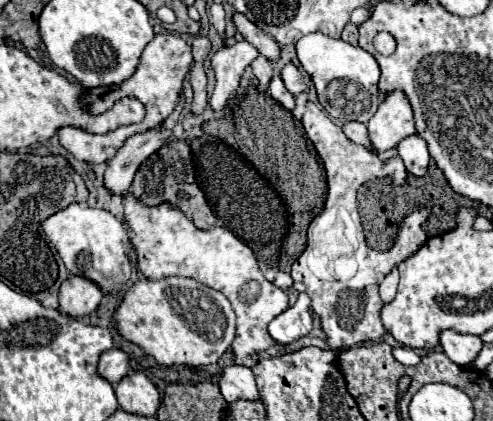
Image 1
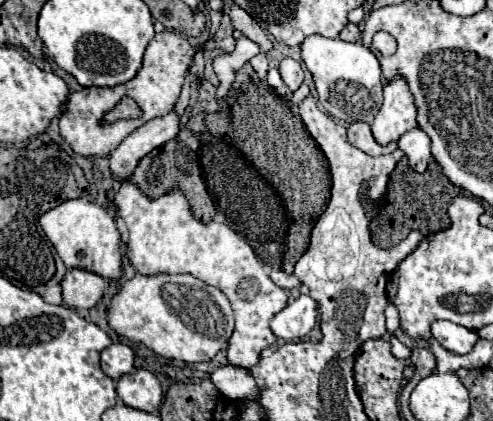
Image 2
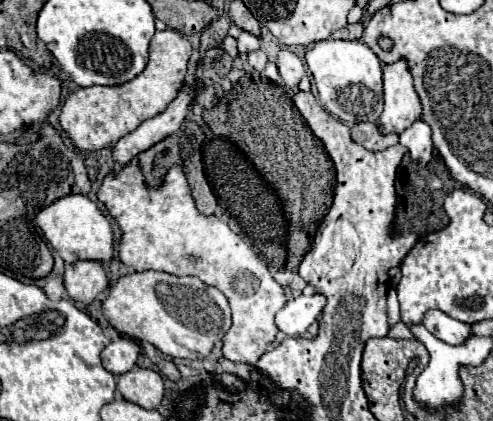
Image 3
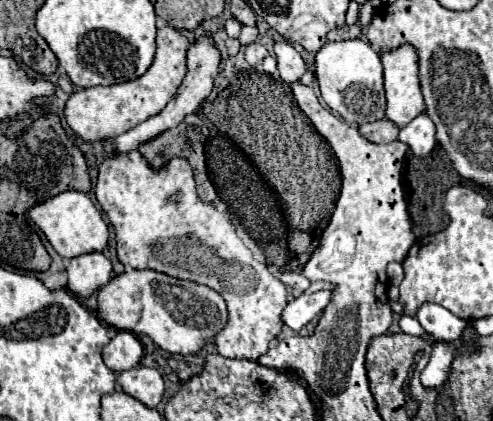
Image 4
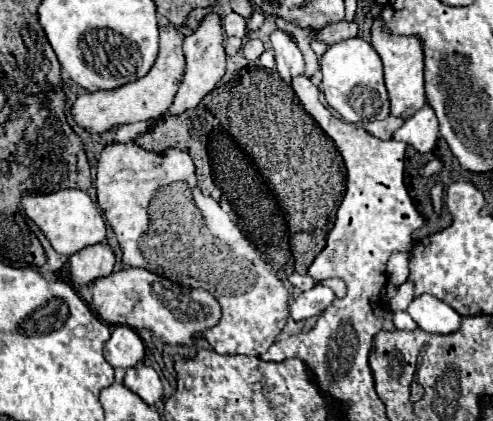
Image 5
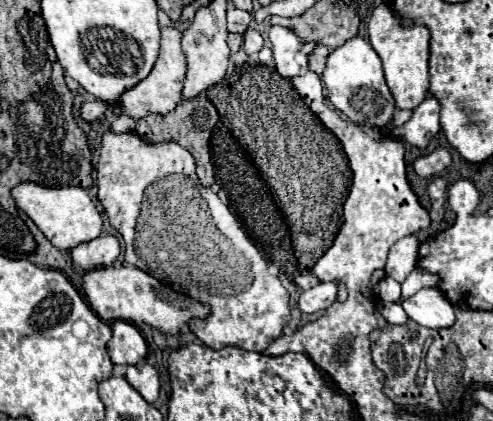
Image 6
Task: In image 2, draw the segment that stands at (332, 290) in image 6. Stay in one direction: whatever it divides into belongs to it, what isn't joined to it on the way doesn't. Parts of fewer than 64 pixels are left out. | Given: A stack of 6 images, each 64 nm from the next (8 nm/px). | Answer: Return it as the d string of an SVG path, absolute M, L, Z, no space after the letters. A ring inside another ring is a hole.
M300 294L282 312L278 312L270 324L276 338L294 340L304 338L316 324L318 304L306 294Z

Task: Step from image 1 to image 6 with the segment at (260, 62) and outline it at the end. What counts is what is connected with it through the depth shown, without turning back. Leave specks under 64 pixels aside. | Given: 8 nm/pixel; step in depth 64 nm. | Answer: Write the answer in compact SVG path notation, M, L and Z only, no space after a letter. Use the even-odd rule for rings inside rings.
M248 30L248 32L244 34L244 52L246 52L248 56L258 54L258 52L262 50L262 46L264 46L264 40L262 40L262 36L260 36L256 30Z

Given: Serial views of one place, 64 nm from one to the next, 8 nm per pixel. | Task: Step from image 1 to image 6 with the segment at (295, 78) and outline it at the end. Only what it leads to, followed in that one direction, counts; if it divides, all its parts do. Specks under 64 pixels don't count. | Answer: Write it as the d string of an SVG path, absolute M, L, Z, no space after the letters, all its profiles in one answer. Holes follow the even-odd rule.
M272 26L270 42L280 76L294 78L308 72L308 54L312 52L314 44L300 44L296 34L282 26Z

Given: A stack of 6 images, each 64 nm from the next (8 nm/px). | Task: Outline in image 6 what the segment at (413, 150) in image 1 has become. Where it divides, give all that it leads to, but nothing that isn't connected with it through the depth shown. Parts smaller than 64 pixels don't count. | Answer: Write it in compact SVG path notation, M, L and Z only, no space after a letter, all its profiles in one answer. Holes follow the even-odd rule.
M428 96L414 112L412 112L412 118L400 126L400 128L394 128L392 136L396 140L402 140L402 142L408 142L412 146L418 146L418 148L426 148L430 144L430 140L438 134L440 130L440 106L436 102L436 98Z

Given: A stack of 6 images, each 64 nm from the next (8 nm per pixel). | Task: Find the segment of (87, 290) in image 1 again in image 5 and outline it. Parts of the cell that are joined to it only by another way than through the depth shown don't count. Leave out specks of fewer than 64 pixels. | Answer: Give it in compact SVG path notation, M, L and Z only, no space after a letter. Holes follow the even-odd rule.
M106 240L70 256L70 280L74 286L90 286L94 280L110 276L112 268L114 252Z

